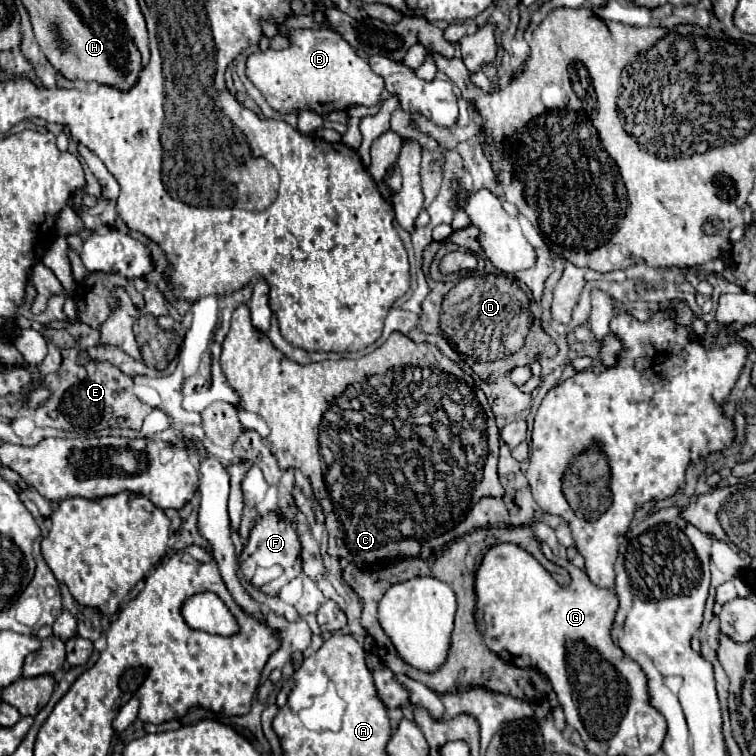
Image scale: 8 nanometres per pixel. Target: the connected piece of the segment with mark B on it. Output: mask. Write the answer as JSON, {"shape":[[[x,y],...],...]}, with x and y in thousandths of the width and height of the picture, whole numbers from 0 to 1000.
{"shape":[[[385,37],[380,42],[382,63],[374,66],[353,65],[340,67],[327,77],[327,101],[329,106],[345,119],[351,132],[358,138],[358,143],[369,148],[396,148],[396,146],[414,146],[425,153],[433,153],[435,148],[459,146],[462,140],[496,140],[504,130],[504,119],[509,116],[509,108],[504,101],[499,101],[488,82],[475,77],[472,69],[438,37]]]}

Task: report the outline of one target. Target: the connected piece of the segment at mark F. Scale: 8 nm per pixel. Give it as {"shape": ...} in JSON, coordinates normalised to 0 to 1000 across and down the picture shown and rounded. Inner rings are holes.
{"shape":[[[353,680],[353,683],[343,685],[337,698],[332,701],[329,717],[321,725],[321,733],[316,735],[316,751],[319,751],[321,762],[327,767],[332,767],[343,746],[369,746],[374,751],[374,759],[364,770],[345,778],[345,783],[351,783],[356,788],[366,788],[369,780],[380,770],[385,770],[388,765],[393,765],[398,759],[398,735],[396,733],[398,733],[398,720],[396,720],[396,712],[393,712],[393,704],[390,704],[388,693],[382,688],[377,688],[377,685],[369,685],[366,680]]]}

